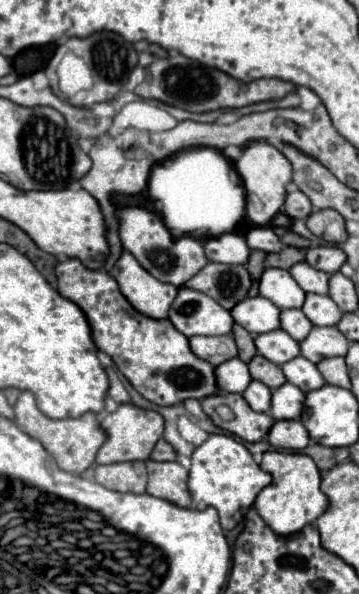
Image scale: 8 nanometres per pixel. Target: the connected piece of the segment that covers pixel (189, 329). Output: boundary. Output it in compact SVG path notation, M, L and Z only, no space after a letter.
M191 288L179 290L169 310L169 320L187 338L197 334L205 334L205 336L231 334L235 322L231 312L225 310L219 302Z

